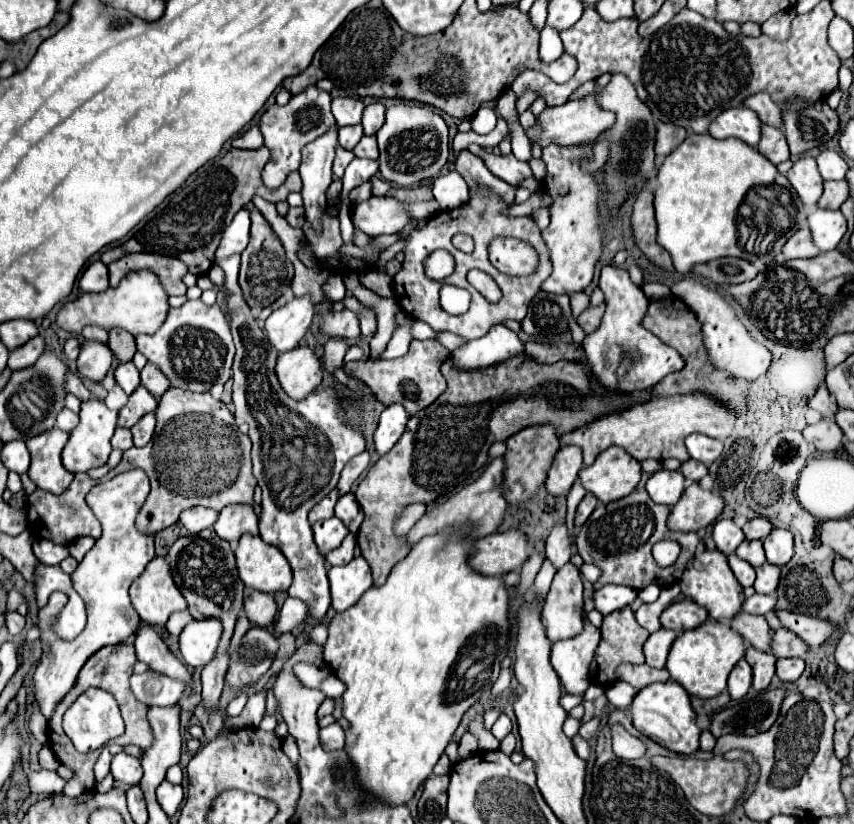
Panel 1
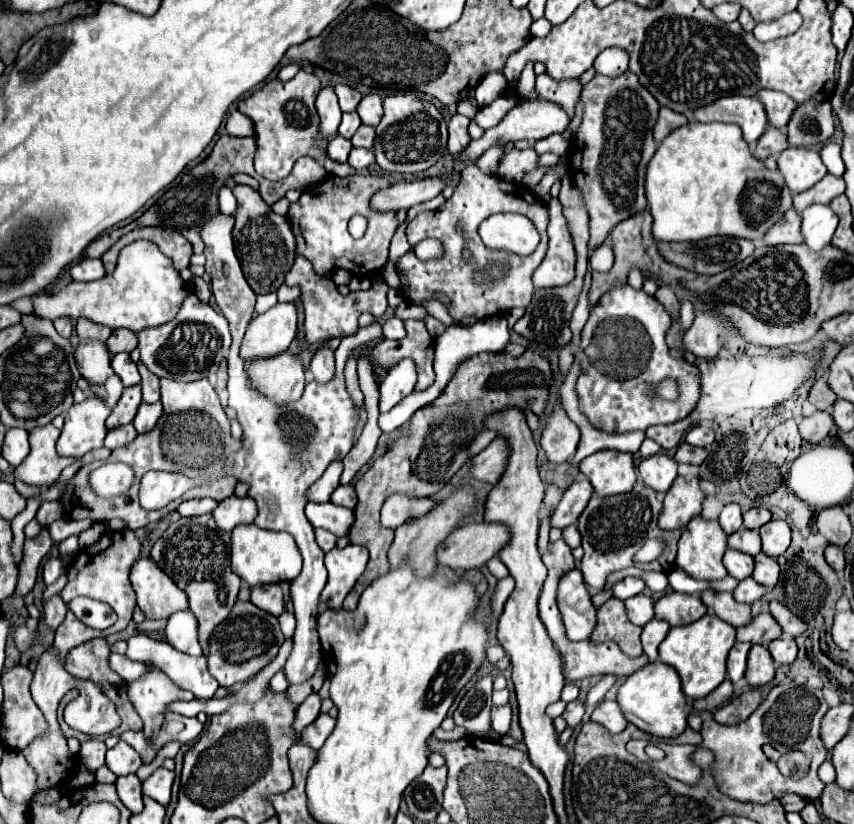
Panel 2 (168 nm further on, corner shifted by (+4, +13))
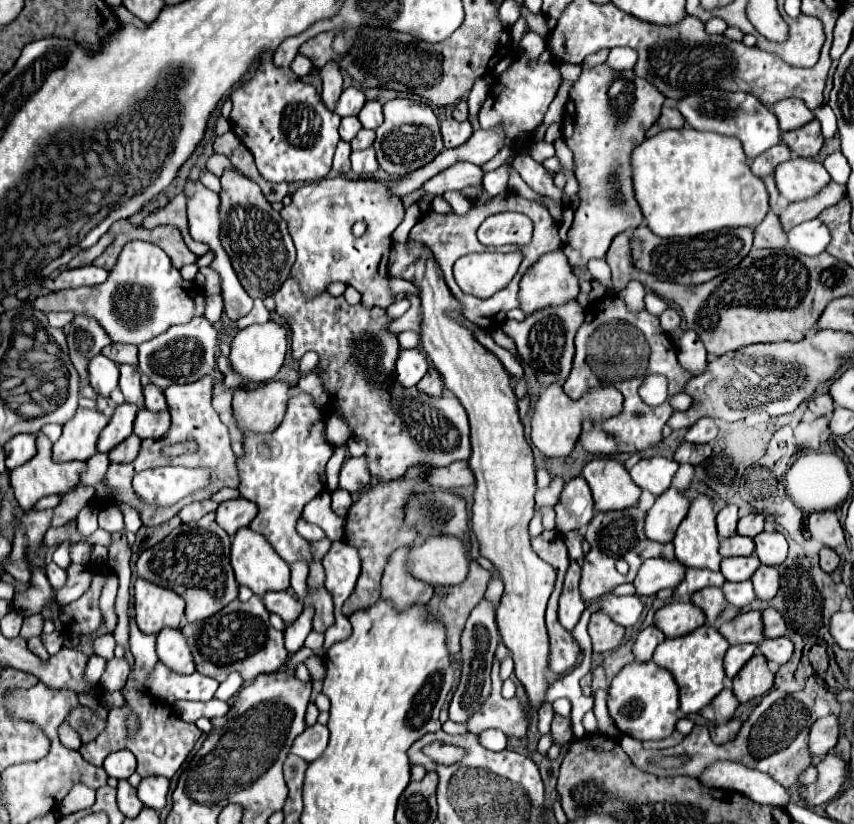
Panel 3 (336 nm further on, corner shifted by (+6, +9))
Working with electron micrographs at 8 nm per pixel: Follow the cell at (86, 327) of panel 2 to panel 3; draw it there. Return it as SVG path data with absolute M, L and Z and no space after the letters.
M75 315L73 323L69 325L69 331L67 331L67 345L69 345L71 363L79 373L81 387L85 387L89 383L89 371L87 371L89 361L95 355L99 355L101 349L109 343L111 343L109 335L93 317Z

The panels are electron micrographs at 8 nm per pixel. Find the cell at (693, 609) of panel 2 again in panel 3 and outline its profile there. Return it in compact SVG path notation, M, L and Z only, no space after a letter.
M673 601L655 613L655 625L667 637L683 637L705 625L705 615L691 601Z

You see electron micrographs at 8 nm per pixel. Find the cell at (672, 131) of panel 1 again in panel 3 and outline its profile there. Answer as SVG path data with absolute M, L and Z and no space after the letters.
M663 107L661 117L647 131L647 137L655 137L657 133L661 133L665 129L681 129L683 125L685 125L685 119L683 119L683 115L675 107Z

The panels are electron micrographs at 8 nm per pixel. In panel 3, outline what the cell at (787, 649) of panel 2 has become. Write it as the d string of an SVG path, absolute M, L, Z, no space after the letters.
M787 637L765 639L759 643L759 651L767 661L775 661L777 665L785 665L793 655L793 643Z

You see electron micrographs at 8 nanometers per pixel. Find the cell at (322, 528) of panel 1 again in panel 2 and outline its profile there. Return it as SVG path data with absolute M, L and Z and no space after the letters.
M307 503L305 515L315 529L327 529L337 537L347 535L353 523L353 511L347 507L339 507L335 503Z

